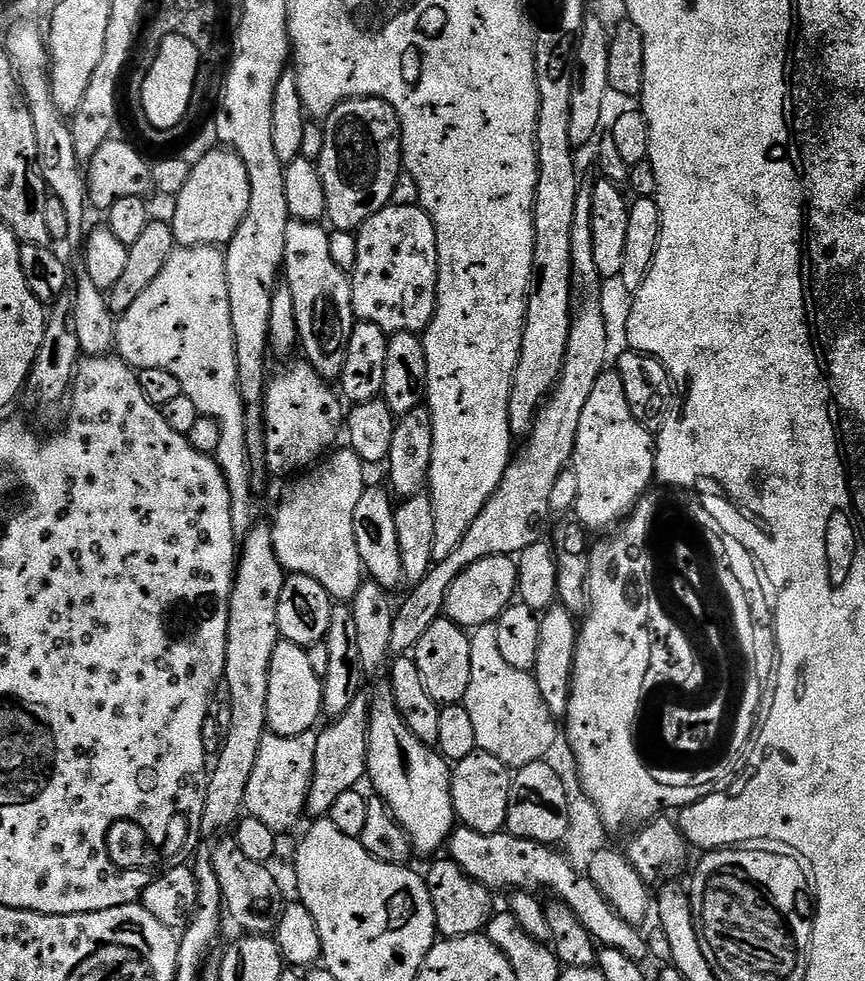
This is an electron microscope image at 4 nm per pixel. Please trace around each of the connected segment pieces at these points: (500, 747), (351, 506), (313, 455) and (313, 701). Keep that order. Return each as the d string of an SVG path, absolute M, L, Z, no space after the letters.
M484 624L475 629L471 637L470 686L462 703L474 725L477 749L494 754L509 770L545 759L547 750L558 737L558 720L550 714L546 702L542 702L542 690L538 690L535 675L514 670L514 666L509 666L506 658L502 658L495 624Z
M344 446L341 452L335 452L321 459L307 474L291 481L292 489L281 498L276 508L276 517L270 520L270 527L278 558L286 565L289 573L306 574L314 578L314 582L322 582L333 601L350 602L366 579L364 563L358 554L358 542L354 542L354 510L366 487L366 465L351 447Z
M299 363L290 365L281 376L273 375L264 390L262 464L274 475L287 478L311 469L333 447L331 444L339 432L341 435L346 420L346 408L337 389L323 380L311 364Z
M281 640L274 646L274 658L270 658L270 690L266 694L268 732L274 736L306 734L321 723L319 720L322 720L323 710L322 677L314 674L307 648L289 640Z

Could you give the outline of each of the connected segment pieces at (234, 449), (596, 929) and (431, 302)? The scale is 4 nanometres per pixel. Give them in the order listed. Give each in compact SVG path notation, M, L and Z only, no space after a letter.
M198 246L197 248L177 247L176 251L170 254L166 266L162 266L162 274L158 274L158 278L154 278L154 282L150 282L150 286L146 286L146 290L142 290L142 295L134 301L134 306L130 306L130 310L123 312L115 323L116 339L114 348L120 359L128 363L129 368L133 370L139 370L141 368L170 370L170 374L174 374L174 378L178 378L178 386L180 387L181 393L186 398L190 398L190 402L194 402L194 406L198 406L200 415L209 416L220 423L218 426L218 450L215 455L216 464L222 470L222 474L226 478L226 486L230 490L234 530L237 534L246 534L258 520L258 516L256 516L256 496L252 493L252 468L254 468L254 462L248 457L248 447L246 446L244 399L242 398L240 387L238 386L238 358L236 357L236 347L234 346L234 326L230 322L230 290L226 286L226 262L224 261L224 252L216 246L211 248L207 248L206 246Z
M463 826L453 831L446 845L447 855L451 860L479 884L493 890L512 887L512 890L523 890L533 894L549 892L560 899L557 901L563 907L575 914L582 926L586 926L597 945L622 950L626 958L643 961L648 956L648 947L639 927L619 916L614 906L610 906L610 902L602 898L598 886L590 882L587 874L576 870L561 851L556 851L558 850L555 847L511 836L506 830L494 834L478 834Z
M387 204L355 233L358 262L350 273L352 315L357 321L374 322L386 333L423 334L436 309L438 238L434 222L419 206Z

